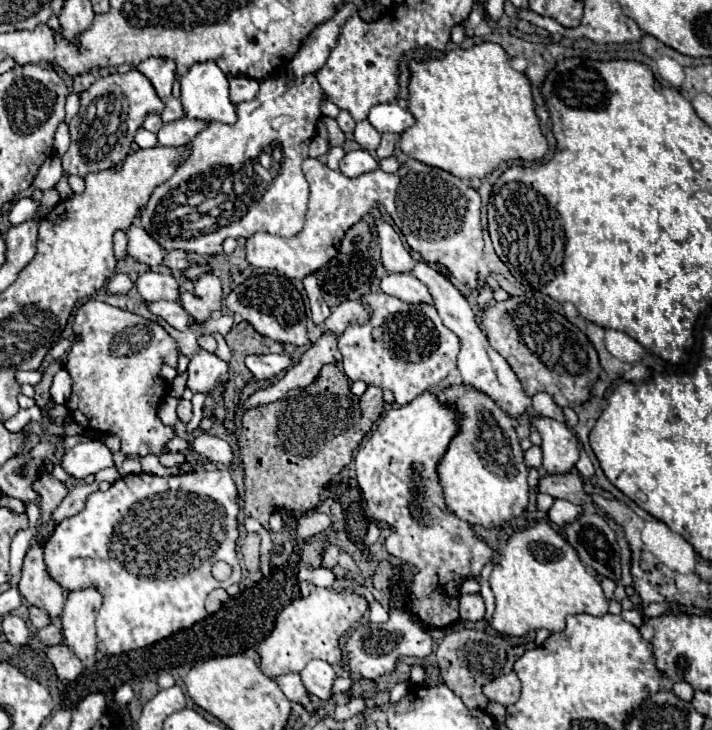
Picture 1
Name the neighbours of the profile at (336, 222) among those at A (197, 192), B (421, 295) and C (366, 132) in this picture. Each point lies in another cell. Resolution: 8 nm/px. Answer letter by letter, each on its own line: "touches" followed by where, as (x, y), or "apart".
A: touches (305, 212)
B: apart
C: apart

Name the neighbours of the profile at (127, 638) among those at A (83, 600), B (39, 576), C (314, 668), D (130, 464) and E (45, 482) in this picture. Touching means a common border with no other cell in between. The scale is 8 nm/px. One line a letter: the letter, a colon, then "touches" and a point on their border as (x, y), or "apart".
A: touches (99, 608)
B: touches (47, 570)
C: apart
D: touches (131, 473)
E: touches (50, 535)

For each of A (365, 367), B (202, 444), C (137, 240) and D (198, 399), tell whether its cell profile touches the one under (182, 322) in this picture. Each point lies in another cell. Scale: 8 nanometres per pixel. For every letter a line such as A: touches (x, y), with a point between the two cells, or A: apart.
A: apart
B: apart
C: apart
D: apart

